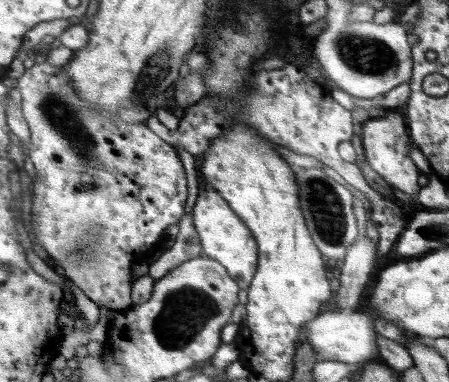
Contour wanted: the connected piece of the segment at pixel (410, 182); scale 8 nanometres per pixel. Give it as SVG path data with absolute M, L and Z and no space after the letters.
M389 109L385 117L369 118L363 124L363 135L361 136L362 145L364 148L364 156L366 157L369 166L389 184L394 186L397 190L415 196L420 189L419 176L421 171L413 163L409 157L409 150L411 145L408 137L407 125L403 122L400 113L395 109Z

